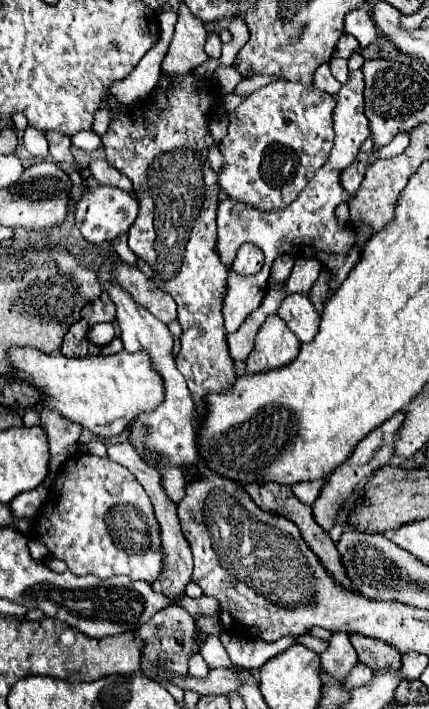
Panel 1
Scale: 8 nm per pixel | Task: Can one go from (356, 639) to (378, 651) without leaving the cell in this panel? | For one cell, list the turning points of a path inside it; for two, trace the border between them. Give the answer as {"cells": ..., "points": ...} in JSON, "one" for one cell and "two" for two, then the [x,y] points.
{"cells":"one","points":[[367,644]]}

